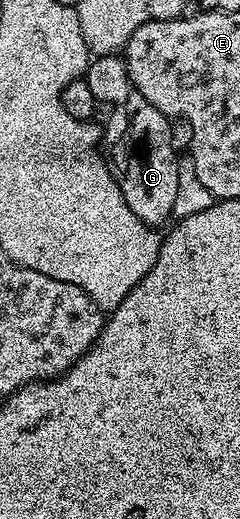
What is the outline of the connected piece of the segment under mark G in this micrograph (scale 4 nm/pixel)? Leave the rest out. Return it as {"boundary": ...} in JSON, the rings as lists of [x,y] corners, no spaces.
{"boundary":[[[100,56],[99,64],[92,61],[88,63],[83,77],[98,103],[105,105],[106,102],[113,106],[109,123],[103,126],[103,154],[127,208],[131,208],[131,212],[135,212],[135,216],[149,226],[160,227],[160,222],[174,217],[175,196],[179,196],[179,172],[182,167],[173,151],[170,119],[135,89],[129,72],[107,74],[107,62]]]}

